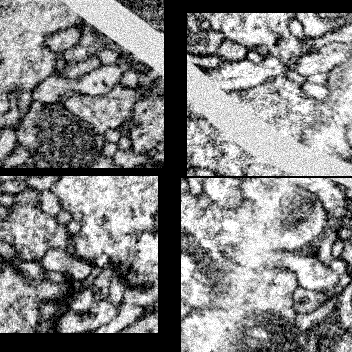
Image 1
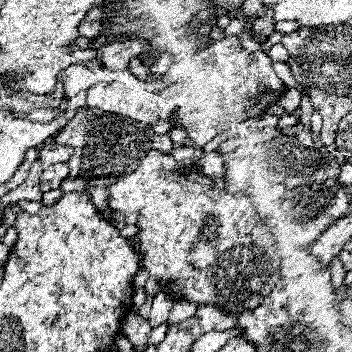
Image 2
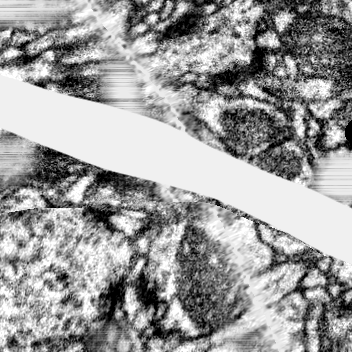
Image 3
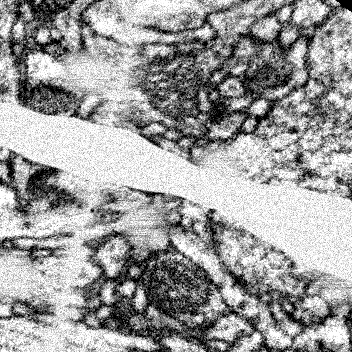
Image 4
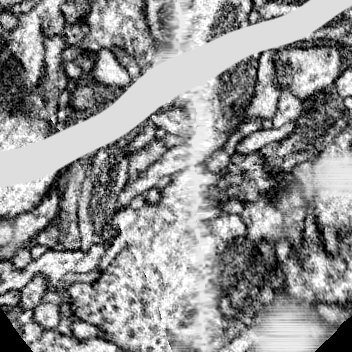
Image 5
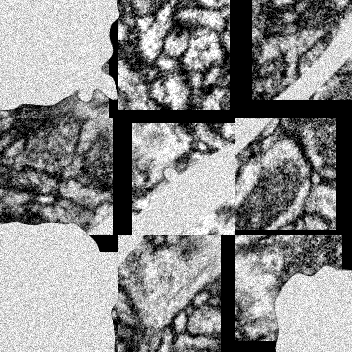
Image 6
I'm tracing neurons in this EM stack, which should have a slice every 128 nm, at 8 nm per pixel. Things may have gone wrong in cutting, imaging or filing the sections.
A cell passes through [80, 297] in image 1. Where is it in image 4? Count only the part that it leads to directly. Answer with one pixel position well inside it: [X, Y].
[287, 36]

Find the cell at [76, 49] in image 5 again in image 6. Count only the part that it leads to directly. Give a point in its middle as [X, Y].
[204, 50]

